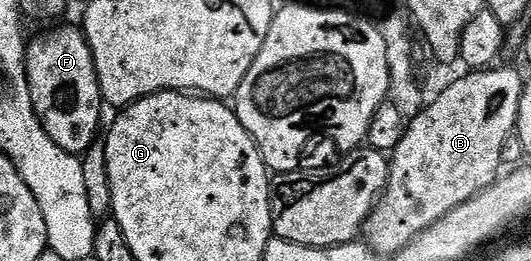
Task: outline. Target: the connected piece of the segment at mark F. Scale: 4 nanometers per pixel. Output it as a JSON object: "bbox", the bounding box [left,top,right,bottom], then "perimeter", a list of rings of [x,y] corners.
{"bbox":[27,24,105,155],"perimeter":[[[60,24],[51,27],[44,37],[30,38],[27,47],[27,78],[33,107],[43,124],[43,130],[65,151],[82,155],[96,144],[99,120],[105,102],[99,92],[95,60],[82,28]]]}

